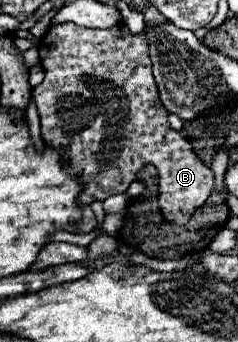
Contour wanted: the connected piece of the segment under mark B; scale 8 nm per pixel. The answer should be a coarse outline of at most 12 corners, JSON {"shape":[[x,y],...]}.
{"shape":[[73,23],[39,41],[45,145],[79,207],[159,171],[185,225],[213,171],[167,121],[143,33]]}

